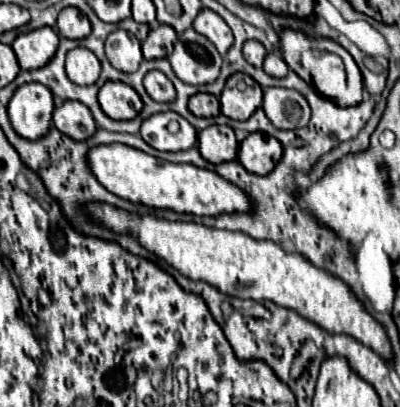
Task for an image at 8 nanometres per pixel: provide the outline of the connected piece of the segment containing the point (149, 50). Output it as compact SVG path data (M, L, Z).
M157 24L149 30L149 36L143 42L143 56L147 60L167 58L173 52L173 44L177 40L177 32L167 24Z

